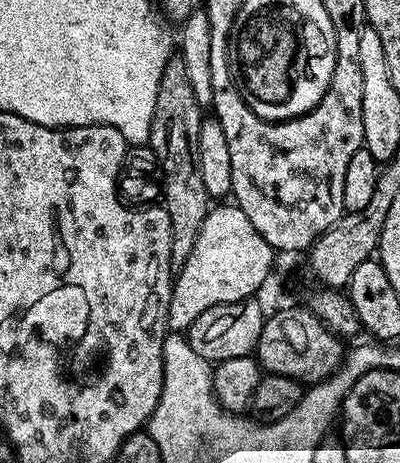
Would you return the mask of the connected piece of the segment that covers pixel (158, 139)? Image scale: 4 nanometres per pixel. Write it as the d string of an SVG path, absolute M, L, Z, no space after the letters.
M178 60L168 62L158 84L158 100L154 104L154 120L150 124L148 142L160 163L160 170L164 173L162 205L170 216L170 268L174 272L178 272L186 264L190 248L194 248L194 240L198 240L198 232L210 209L206 184L202 184L202 172L198 172L198 128L201 121L202 108L198 100L194 100L194 91L186 76L186 68Z

